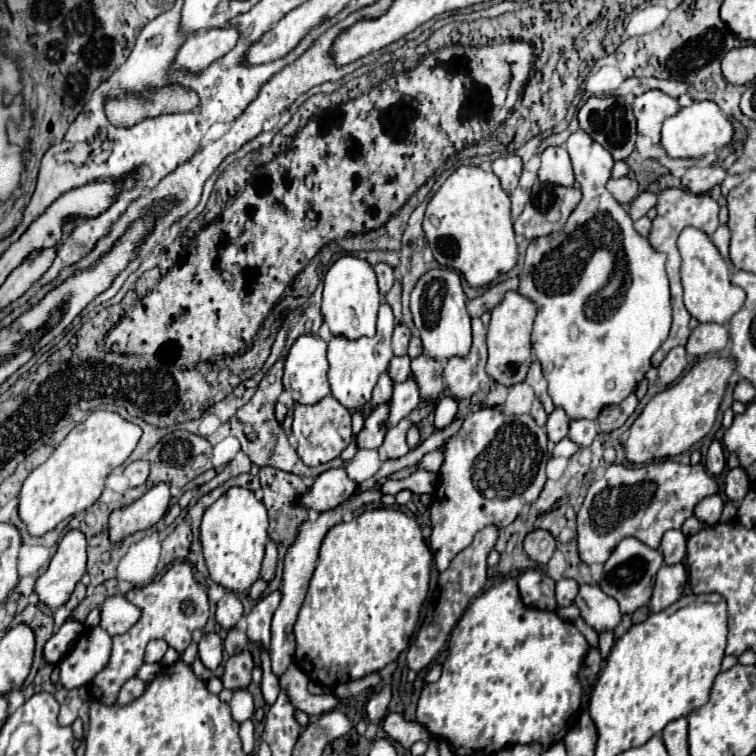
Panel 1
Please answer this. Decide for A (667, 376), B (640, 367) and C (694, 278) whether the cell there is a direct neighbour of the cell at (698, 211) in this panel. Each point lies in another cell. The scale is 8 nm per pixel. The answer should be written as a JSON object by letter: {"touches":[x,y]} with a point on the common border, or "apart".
{"A":{"touches":[668,352]},"B":{"touches":[670,296]},"C":{"touches":[680,263]}}

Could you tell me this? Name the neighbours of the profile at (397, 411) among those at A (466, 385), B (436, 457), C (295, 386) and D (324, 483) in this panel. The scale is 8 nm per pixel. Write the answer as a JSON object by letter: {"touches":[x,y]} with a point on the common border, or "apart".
{"A":"apart","B":"apart","C":"apart","D":"apart"}

